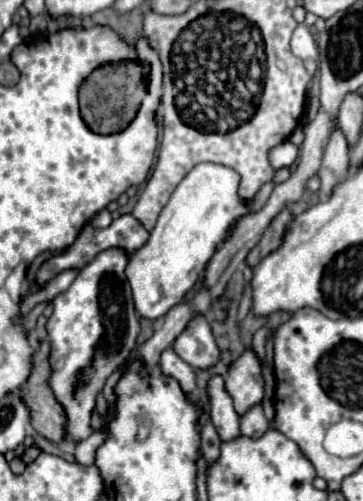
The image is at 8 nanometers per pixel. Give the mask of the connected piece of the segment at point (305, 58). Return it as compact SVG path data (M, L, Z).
M299 25L295 29L295 33L291 37L291 51L293 51L293 55L297 55L305 63L305 69L311 75L317 71L317 61L319 61L317 43L305 25Z

